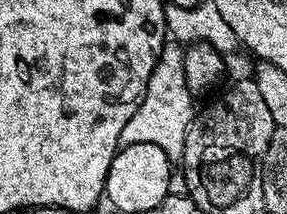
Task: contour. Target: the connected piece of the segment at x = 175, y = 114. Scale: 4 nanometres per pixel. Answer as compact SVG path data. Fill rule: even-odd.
M168 41L154 60L152 77L148 79L142 104L136 113L124 125L122 147L128 145L160 145L171 161L181 160L184 153L184 141L190 128L190 121L196 114L195 96L190 94L184 73L185 50L183 44Z

